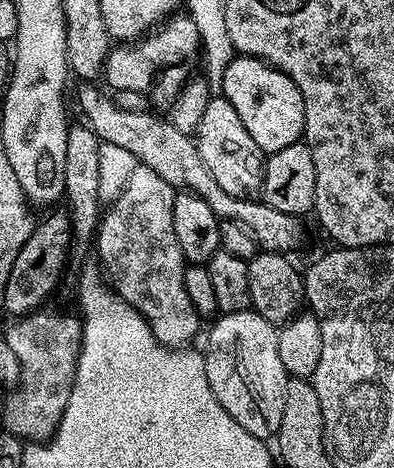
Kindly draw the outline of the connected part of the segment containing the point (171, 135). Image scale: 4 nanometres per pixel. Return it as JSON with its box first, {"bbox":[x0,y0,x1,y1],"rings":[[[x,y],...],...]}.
{"bbox":[78,83,302,254],"rings":[[[86,83],[78,93],[78,109],[82,112],[81,120],[98,137],[99,142],[115,145],[115,150],[125,151],[138,160],[138,164],[152,167],[164,183],[168,183],[176,191],[189,191],[204,199],[208,207],[217,217],[224,221],[234,221],[243,225],[258,240],[259,250],[267,253],[289,254],[301,243],[302,225],[293,213],[276,211],[276,207],[268,207],[258,199],[233,197],[212,179],[212,171],[204,167],[204,159],[198,154],[198,142],[191,134],[176,131],[165,116],[157,117],[151,111],[124,111],[124,107],[116,107],[116,103],[98,90],[94,83]]]}

